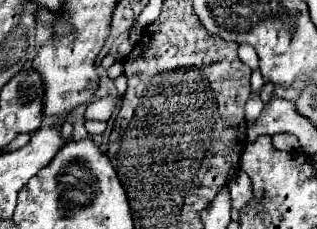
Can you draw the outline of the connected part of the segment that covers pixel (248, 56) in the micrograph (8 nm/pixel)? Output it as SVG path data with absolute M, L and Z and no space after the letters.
M246 42L238 44L238 58L244 64L248 64L250 68L258 68L258 56L256 56L256 52L254 52L254 48L250 44L246 44Z

